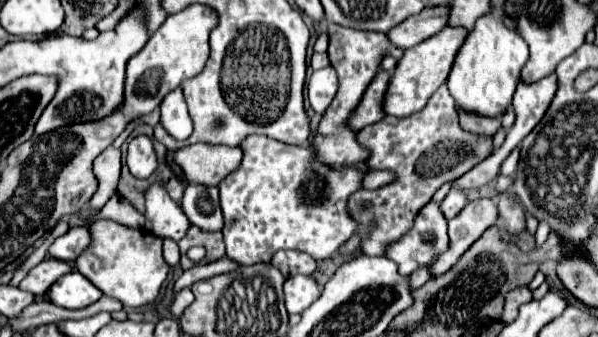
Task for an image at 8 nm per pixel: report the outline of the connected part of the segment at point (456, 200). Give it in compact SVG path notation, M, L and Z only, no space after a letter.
M451 189L441 203L441 211L445 219L453 219L463 207L465 207L465 193L461 189Z

